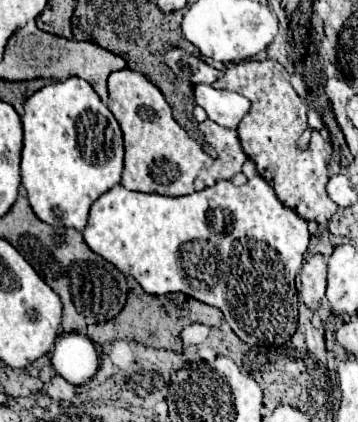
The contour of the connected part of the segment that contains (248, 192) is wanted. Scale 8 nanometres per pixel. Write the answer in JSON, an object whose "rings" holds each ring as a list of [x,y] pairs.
{"rings":[[[262,176],[250,178],[244,186],[220,180],[212,188],[178,198],[130,192],[118,184],[92,204],[84,240],[120,272],[134,276],[144,292],[154,296],[182,292],[204,304],[220,308],[234,334],[248,346],[282,346],[296,332],[298,296],[294,278],[304,264],[310,234],[306,220],[288,210]]]}

